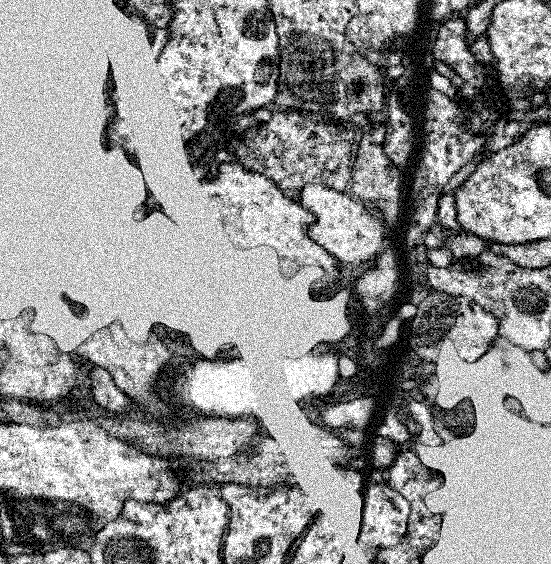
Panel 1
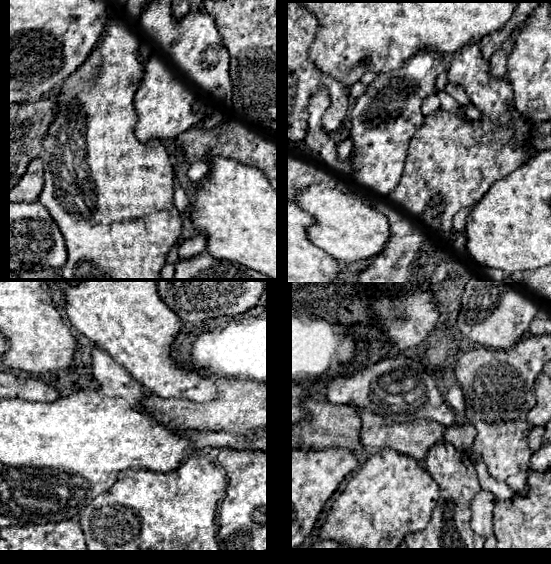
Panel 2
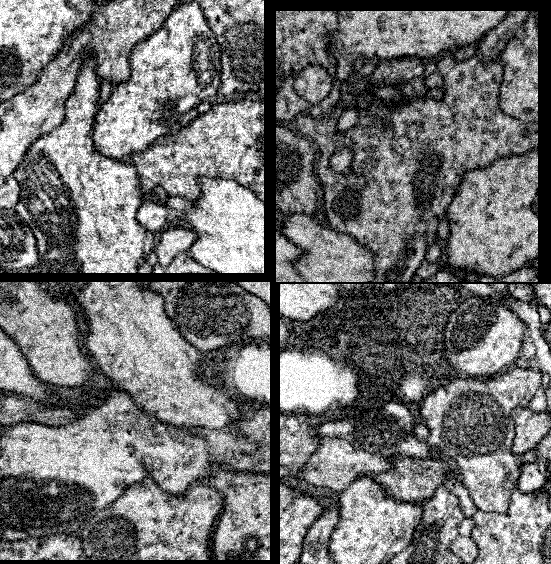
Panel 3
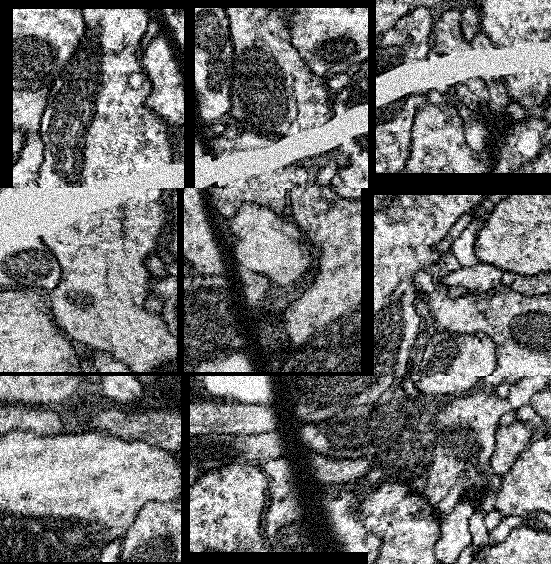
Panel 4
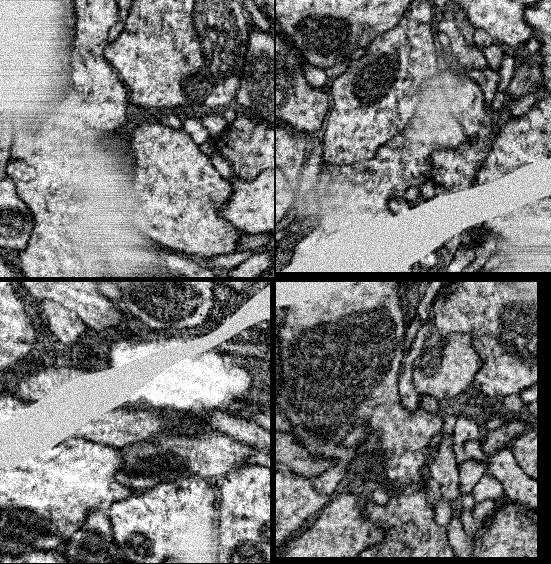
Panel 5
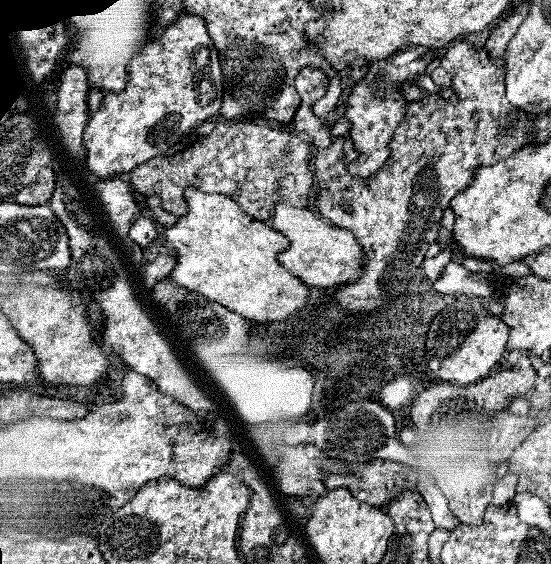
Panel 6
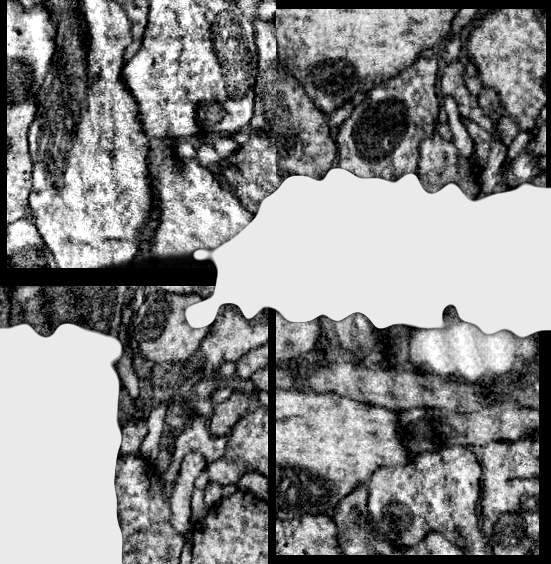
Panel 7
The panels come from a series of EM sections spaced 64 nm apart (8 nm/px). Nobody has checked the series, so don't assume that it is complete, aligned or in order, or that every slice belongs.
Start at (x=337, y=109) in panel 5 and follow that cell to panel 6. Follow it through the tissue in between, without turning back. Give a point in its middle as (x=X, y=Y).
(x=375, y=108)

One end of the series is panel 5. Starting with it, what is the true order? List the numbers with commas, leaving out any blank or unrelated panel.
5, 7, 4, 1, 2, 6, 3

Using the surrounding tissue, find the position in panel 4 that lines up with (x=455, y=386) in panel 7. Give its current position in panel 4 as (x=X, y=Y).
(x=232, y=409)

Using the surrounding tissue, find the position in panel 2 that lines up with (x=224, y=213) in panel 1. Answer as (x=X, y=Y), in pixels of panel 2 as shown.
(x=210, y=204)

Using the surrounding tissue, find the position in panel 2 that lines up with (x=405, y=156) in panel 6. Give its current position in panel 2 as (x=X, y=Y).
(x=416, y=167)

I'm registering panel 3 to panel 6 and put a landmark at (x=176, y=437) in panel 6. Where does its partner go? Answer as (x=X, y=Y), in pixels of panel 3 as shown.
(x=149, y=443)

